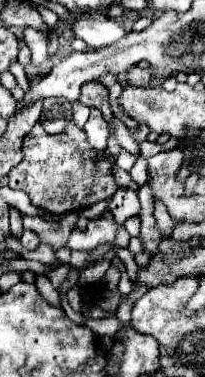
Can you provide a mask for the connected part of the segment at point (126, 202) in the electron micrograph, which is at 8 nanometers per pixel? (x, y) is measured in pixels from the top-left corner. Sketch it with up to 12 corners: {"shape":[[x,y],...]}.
{"shape":[[119,188],[109,201],[115,221],[123,225],[141,205],[136,191]]}

